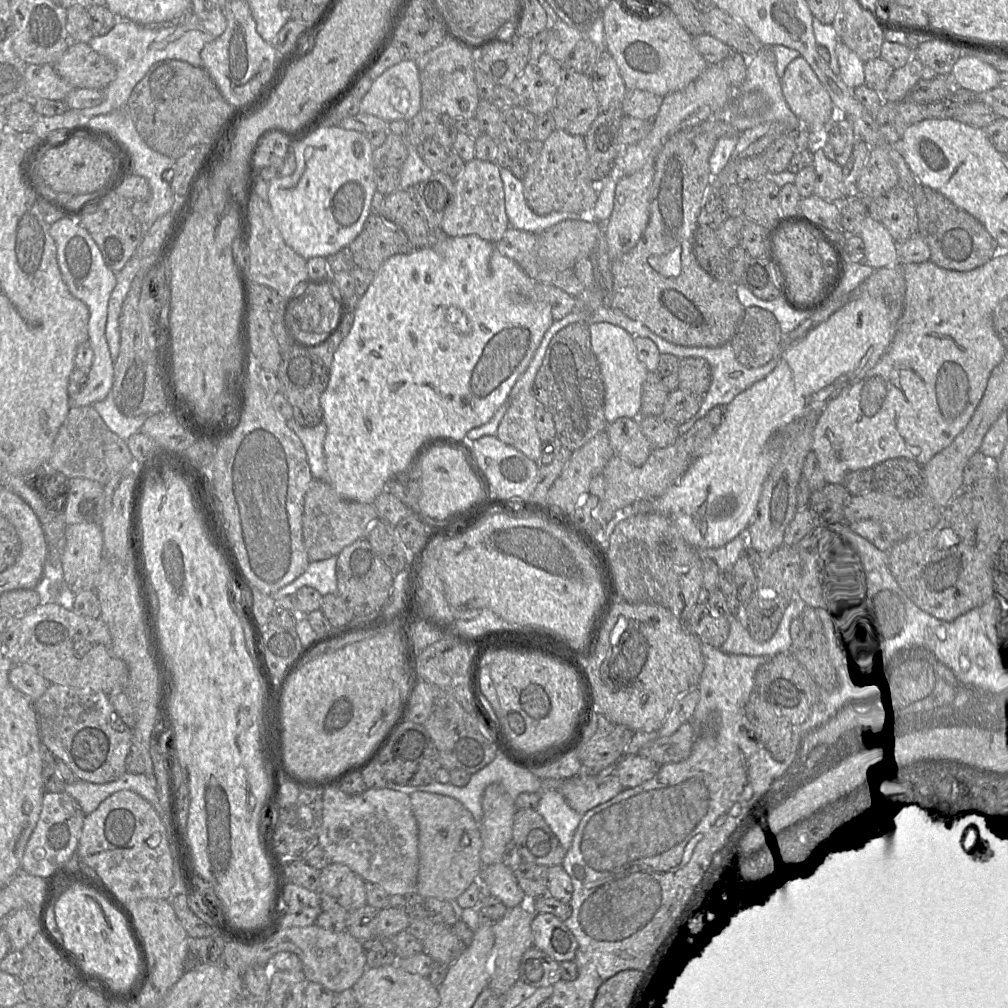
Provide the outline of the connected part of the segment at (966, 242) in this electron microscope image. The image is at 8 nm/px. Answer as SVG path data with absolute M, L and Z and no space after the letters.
M918 182L911 191L918 216L918 234L928 244L930 261L953 271L970 271L983 266L1001 250L996 240L972 215L941 193Z

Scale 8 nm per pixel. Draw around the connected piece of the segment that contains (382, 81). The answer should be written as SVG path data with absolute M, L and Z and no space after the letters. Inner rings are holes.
M403 59L398 64L386 69L373 80L369 91L360 102L360 113L374 115L386 122L410 120L421 110L421 86L416 62Z

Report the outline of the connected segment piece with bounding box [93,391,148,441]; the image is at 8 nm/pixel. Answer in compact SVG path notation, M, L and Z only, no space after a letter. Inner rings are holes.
M110 391L104 400L93 404L93 407L101 416L107 427L125 441L131 435L140 431L148 417L148 415L136 417L124 415L117 407L112 391Z

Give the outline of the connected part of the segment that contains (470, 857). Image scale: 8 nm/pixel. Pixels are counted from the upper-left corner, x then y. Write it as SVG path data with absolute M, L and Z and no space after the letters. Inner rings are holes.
M415 791L409 797L418 826L417 893L424 898L433 897L446 901L457 899L472 882L479 879L482 869L480 825L475 822L471 812L453 797L424 791Z

